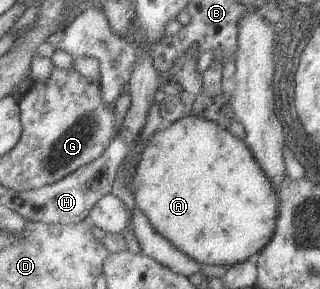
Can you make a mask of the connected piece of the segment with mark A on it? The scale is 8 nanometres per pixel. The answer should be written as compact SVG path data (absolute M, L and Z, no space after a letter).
M198 110L175 121L167 129L155 132L149 140L131 185L136 205L147 214L151 225L175 247L203 265L236 266L255 259L275 235L280 195L246 140L222 129L217 122L205 119Z

